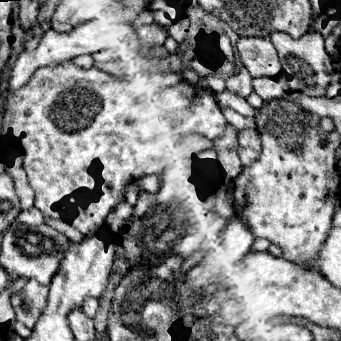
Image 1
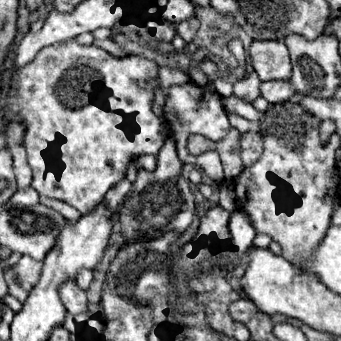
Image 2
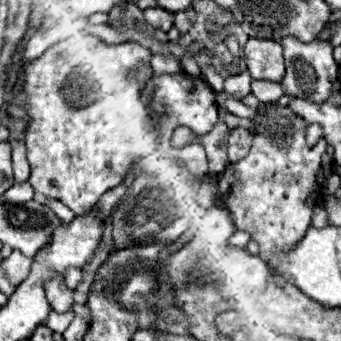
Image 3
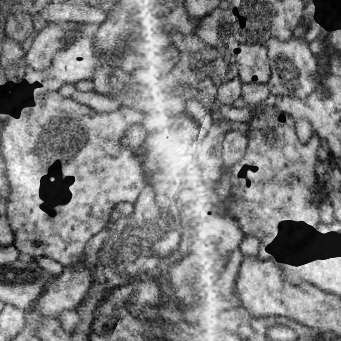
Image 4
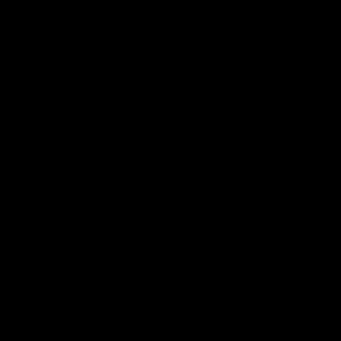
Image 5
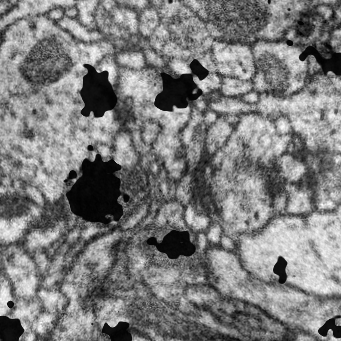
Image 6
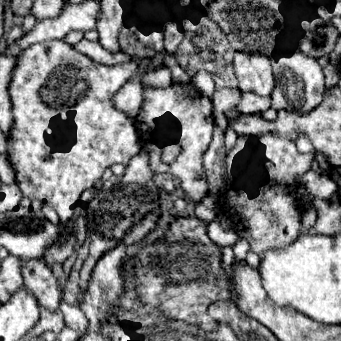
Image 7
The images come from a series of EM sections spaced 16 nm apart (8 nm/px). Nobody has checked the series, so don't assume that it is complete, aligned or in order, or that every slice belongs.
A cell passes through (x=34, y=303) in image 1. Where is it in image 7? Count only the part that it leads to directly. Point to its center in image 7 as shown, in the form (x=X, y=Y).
(x=9, y=281)

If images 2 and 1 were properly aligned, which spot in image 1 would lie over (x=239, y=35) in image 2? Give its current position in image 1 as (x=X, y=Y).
(x=225, y=32)

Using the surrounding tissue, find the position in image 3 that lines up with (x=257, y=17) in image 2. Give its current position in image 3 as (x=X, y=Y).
(x=255, y=15)

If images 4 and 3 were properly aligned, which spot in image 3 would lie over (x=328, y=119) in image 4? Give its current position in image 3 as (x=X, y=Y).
(x=339, y=128)

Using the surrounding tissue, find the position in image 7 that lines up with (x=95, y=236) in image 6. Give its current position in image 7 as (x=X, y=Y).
(x=103, y=252)

